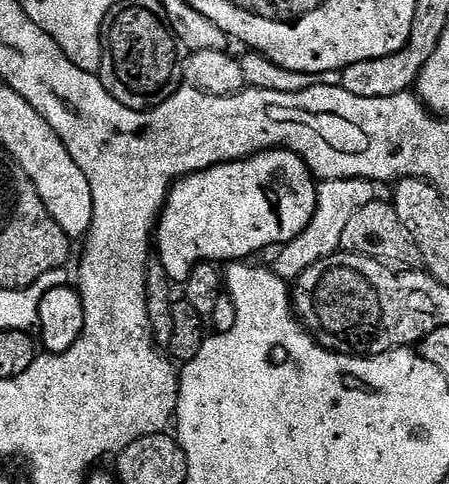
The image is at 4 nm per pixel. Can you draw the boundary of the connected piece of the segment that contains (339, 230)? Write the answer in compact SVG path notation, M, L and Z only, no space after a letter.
M359 179L322 181L317 188L316 209L306 231L276 253L278 256L273 265L276 275L281 280L293 282L311 266L336 255L340 251L343 232L351 218L377 198L375 188L376 185L372 181Z

